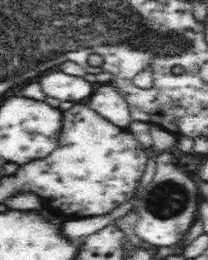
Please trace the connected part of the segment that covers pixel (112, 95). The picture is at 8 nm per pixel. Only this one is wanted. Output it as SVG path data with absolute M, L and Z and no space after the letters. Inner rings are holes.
M111 85L98 87L92 93L92 97L88 99L88 105L102 115L102 117L110 121L110 123L125 130L131 122L129 103Z

